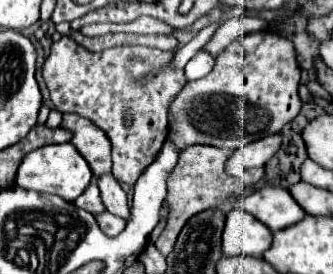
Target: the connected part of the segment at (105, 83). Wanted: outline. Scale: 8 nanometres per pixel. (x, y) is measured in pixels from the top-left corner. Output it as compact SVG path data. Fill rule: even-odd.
M126 54L126 68L110 68L110 72L44 72L44 82L50 90L50 98L56 110L80 114L106 132L112 144L112 176L128 186L136 184L140 174L154 162L154 158L162 150L162 144L168 138L168 104L186 84L184 70L164 70L162 62L158 60L160 54ZM146 74L152 74L152 78L146 84L140 84L140 78ZM126 112L134 118L134 124L130 128L122 122Z

